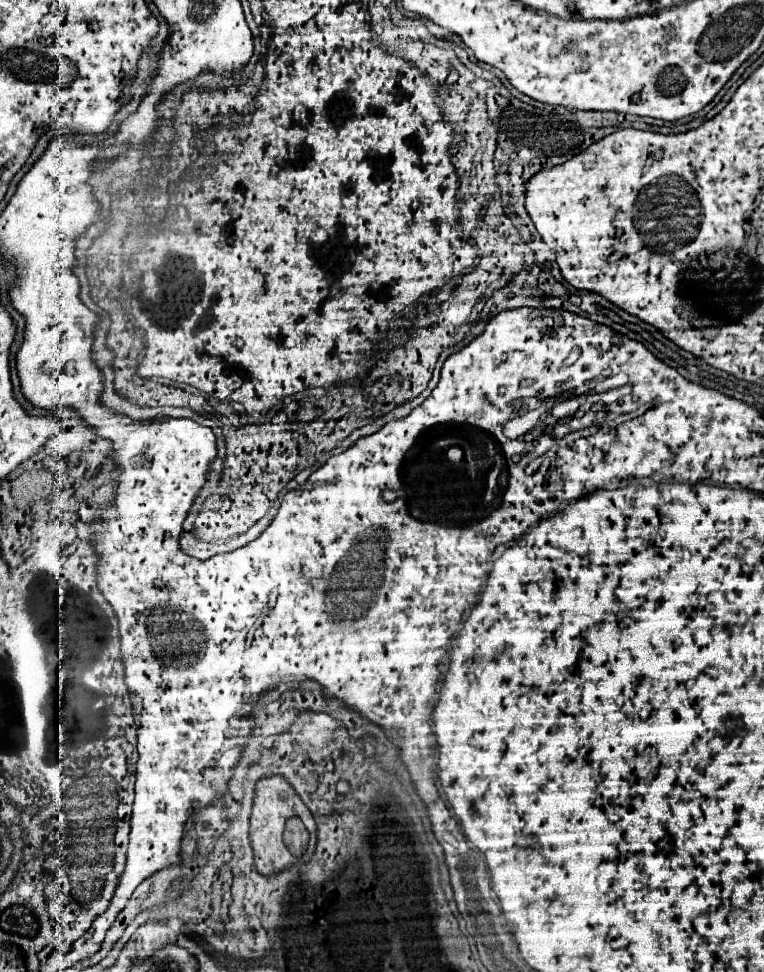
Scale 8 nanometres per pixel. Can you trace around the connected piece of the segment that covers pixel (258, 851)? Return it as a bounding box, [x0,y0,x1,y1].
[249,775,315,875]

